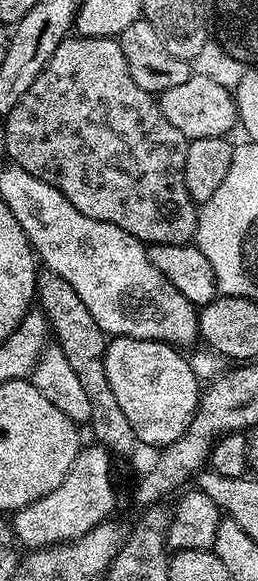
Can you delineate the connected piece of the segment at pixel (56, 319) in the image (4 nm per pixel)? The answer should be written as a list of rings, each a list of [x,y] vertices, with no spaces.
[[[44,269],[36,276],[36,298],[39,310],[48,318],[51,334],[54,336],[55,346],[66,353],[66,361],[70,361],[70,369],[78,377],[82,389],[86,393],[86,401],[90,401],[90,428],[97,444],[113,456],[128,455],[135,447],[138,440],[134,429],[130,429],[130,420],[118,405],[114,397],[114,389],[110,389],[110,380],[106,377],[106,361],[104,351],[109,345],[102,329],[90,317],[90,309],[82,305],[82,297],[74,293],[74,288],[67,281],[62,281],[58,273]]]

